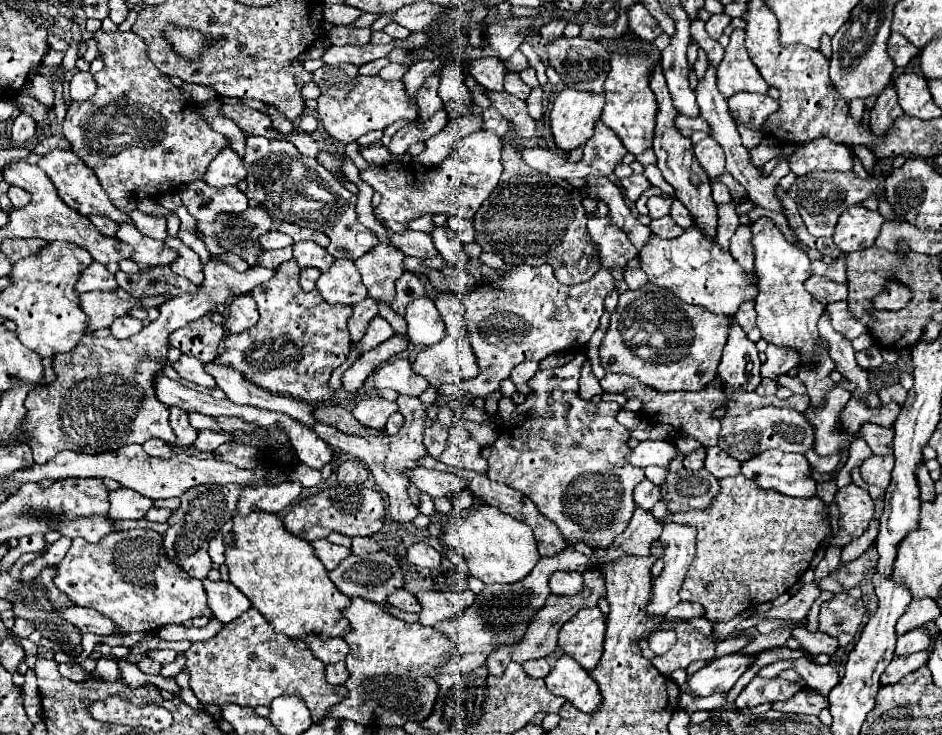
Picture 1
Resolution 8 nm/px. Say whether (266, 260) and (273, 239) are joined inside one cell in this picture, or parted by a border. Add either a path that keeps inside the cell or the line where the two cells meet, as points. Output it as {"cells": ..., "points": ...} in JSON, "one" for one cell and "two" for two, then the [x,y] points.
{"cells":"two","points":[[265,250],[278,250],[293,245]]}

